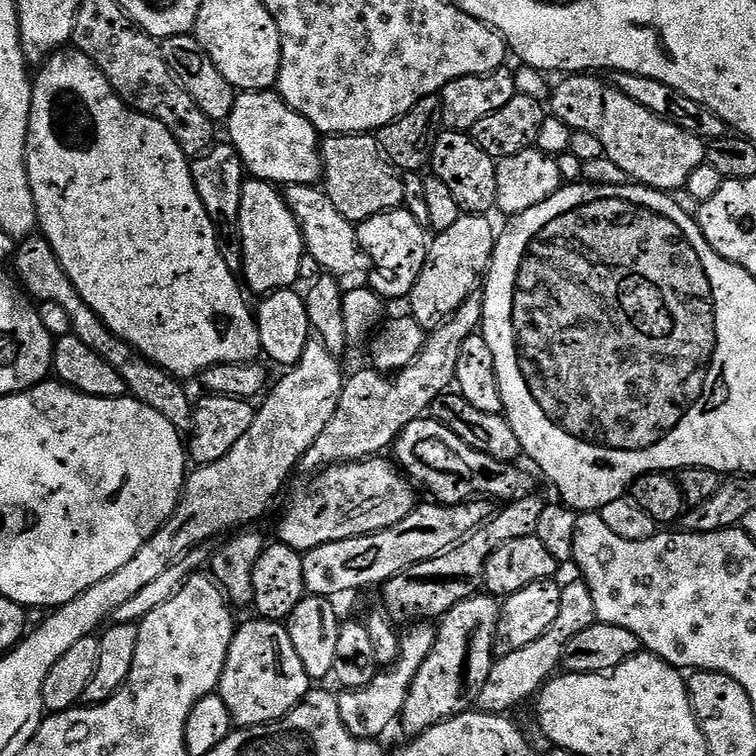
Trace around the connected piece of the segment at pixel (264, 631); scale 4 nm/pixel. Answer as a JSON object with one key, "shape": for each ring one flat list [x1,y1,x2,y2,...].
{"shape":[[251,618,236,629,230,642,230,650,226,654,226,666,222,670,218,694,222,702,226,702,226,710,230,710,233,725,242,728,253,728,259,724,275,724,283,720,287,712,292,711,303,701,310,691,310,681,306,669,302,667,294,642,290,642,290,634,283,623,263,618]]}

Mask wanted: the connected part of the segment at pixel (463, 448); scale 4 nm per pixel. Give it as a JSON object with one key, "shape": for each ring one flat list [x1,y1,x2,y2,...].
{"shape":[[421,418,410,422,400,431,400,437,398,437,394,445,395,452,395,463,421,489,424,487,432,495,429,497,435,498,441,504,463,504,465,500,471,500,479,496,484,498,497,496,500,502,508,502,513,498,527,496,533,491,530,473,516,468,520,466,517,466,515,463,492,458,490,454,482,454,478,450,474,450,474,446,466,446,466,442,462,442,462,438,458,438,458,434,454,434,454,430,450,430,445,424,440,423,439,420]]}

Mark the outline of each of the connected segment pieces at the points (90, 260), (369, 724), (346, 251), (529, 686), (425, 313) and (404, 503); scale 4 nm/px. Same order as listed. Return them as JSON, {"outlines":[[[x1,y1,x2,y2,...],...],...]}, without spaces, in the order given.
{"outlines":[[[58,51,39,65,37,72,40,73,35,73,32,82,32,105,28,123,27,162,30,190,34,194,39,231,50,242,70,282,74,282,74,290,82,294,82,302,86,302,86,306,90,306,90,310,94,310,94,314,98,314,98,318,102,318,104,325,114,330,118,338,137,348,151,364,166,369,171,376,199,377,206,369,216,364,253,363,258,356,256,317,253,309,251,307,248,309,248,304,244,301,246,292,237,273,232,272,222,258,216,241,216,231,206,214,206,206,202,206,202,198,198,198,198,190,194,186,189,157,185,156,178,142,174,142,170,130,166,130,162,122,129,108,120,95,112,89,102,70,98,70,98,66,84,52]],[[416,622,408,633,400,636,400,646,396,659,391,661,365,688,350,688,336,696,338,714,342,714,342,722,348,730,363,740,376,740,399,717,406,706,406,698,410,686,414,682,414,674,422,670,422,662,426,662,426,654,434,646,436,628,428,622]],[[290,184,283,189,283,194,298,222,300,233,304,235,306,252,314,256,321,270,337,278,345,278,344,276,356,276,359,272,367,273,371,269,370,258,358,242,357,225,338,214,338,209,334,207,334,202,330,202,323,187]],[[575,578,562,587,562,603,558,610,558,618,550,625,550,630,542,634,542,638,534,638,530,646,522,646,522,650,514,650,510,654,499,657,493,663,490,674,482,686,482,694,478,694,475,707,482,712,495,716,511,713,511,708,524,704,533,699,540,689,557,675,562,654,566,654,566,642,574,638,581,630,587,630,591,624,597,623,594,610,594,594,583,578]],[[462,214,458,218,458,222,454,222,454,226,450,226,450,230,446,230,445,232,437,232,431,237,428,245,428,253,426,254,426,262,422,266,422,274,418,274,418,282,414,282,414,290,406,298,406,304,409,304,409,306,412,307,412,309,410,309,410,315,416,319,418,325,425,330,435,330,439,328,441,324,445,324,445,322,451,318,458,309,460,309,462,302,466,302,466,298,477,295,482,281,488,275,488,268,492,264,492,255,496,249,496,237,498,232,497,229,492,229,492,224,488,221,488,219,489,217,484,214]],[[377,454,367,460,330,464,327,468,321,468,301,492,293,494,280,520,279,543,303,554,326,542,374,534,402,522,406,514,416,509,417,489,391,459,388,461,384,458]]]}

